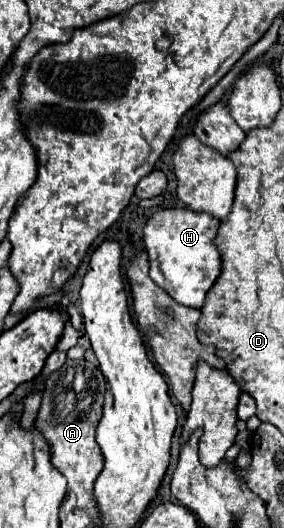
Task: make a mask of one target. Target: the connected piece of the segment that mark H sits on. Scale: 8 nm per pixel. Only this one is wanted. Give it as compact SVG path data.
M188 208L158 210L144 226L144 246L146 250L156 250L160 272L172 286L172 298L178 304L190 308L202 308L206 294L221 272L220 253L214 240L220 228L220 220L208 216L206 212L192 212Z

